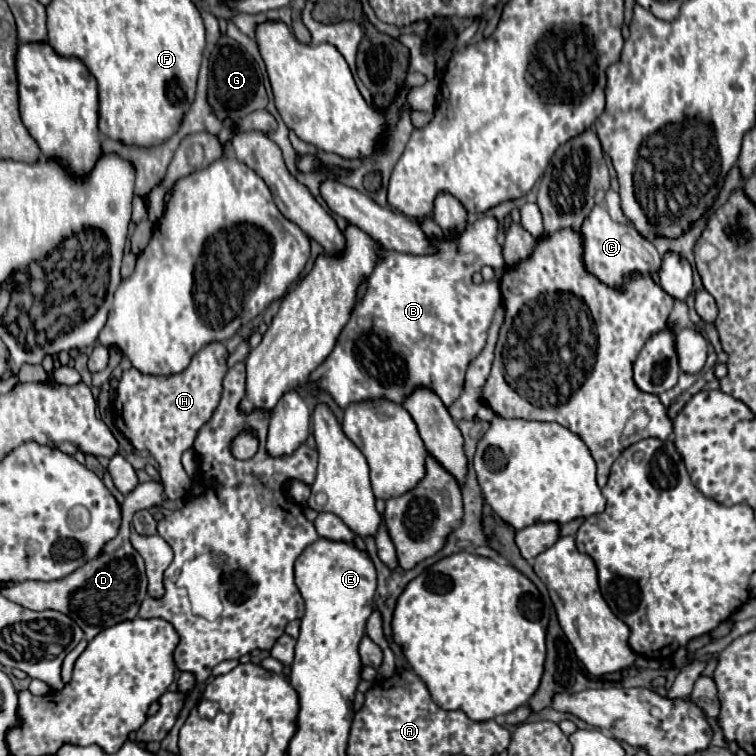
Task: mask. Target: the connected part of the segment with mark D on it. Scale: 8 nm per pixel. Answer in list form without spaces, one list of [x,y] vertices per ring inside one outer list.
[[[153,480],[139,484],[133,492],[127,494],[121,506],[123,524],[121,524],[119,536],[111,540],[95,560],[77,568],[71,576],[63,580],[57,580],[57,582],[27,580],[27,582],[3,588],[1,594],[11,602],[29,610],[57,610],[67,614],[71,620],[75,620],[81,626],[87,642],[91,642],[105,628],[111,628],[125,620],[135,620],[139,616],[141,602],[147,598],[147,576],[145,576],[143,558],[129,542],[129,522],[137,510],[157,506],[159,502],[163,502],[163,498],[165,496],[163,496],[161,484]]]

